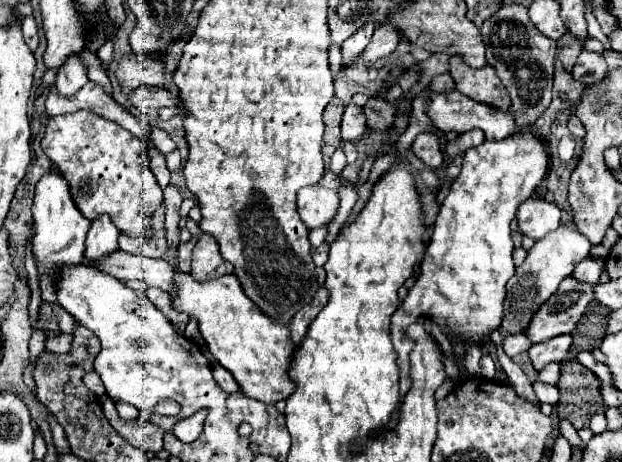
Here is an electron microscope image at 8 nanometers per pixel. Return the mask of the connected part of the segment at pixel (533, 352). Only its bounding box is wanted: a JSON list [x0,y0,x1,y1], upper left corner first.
[529,334,573,370]

